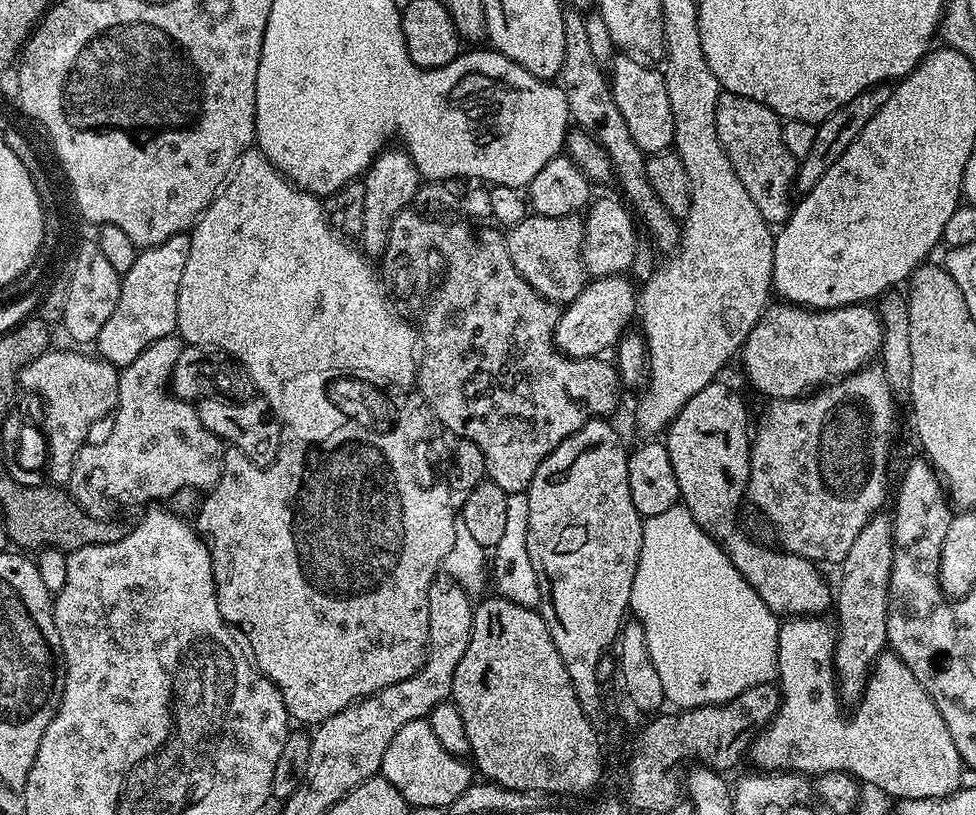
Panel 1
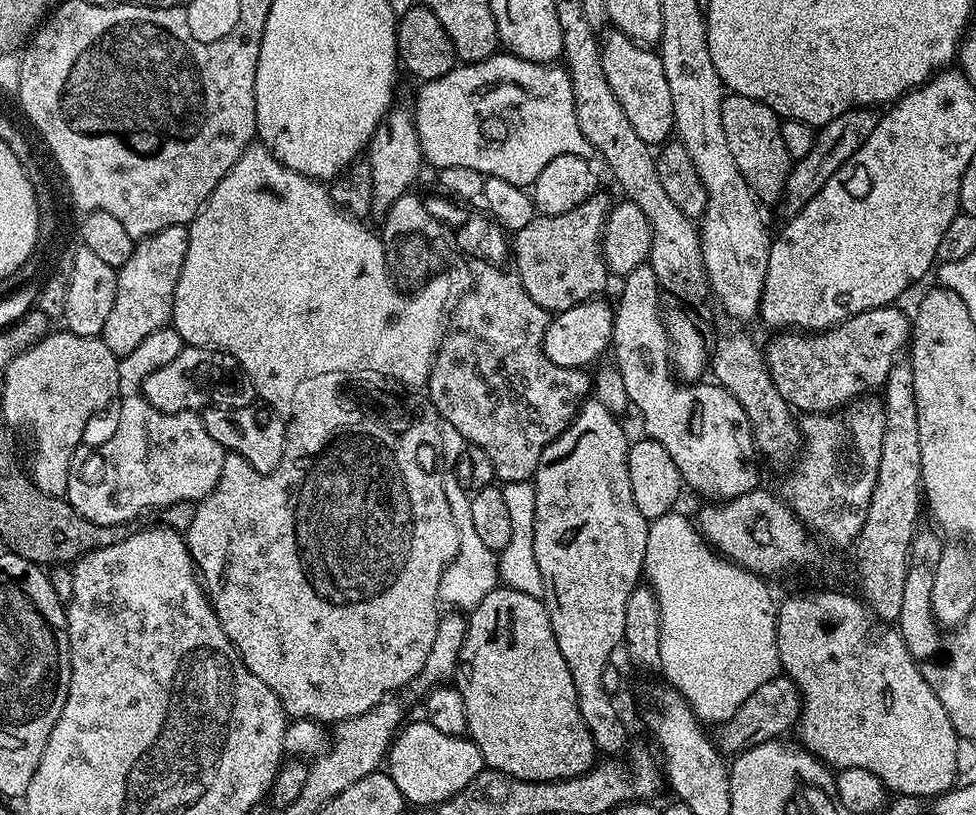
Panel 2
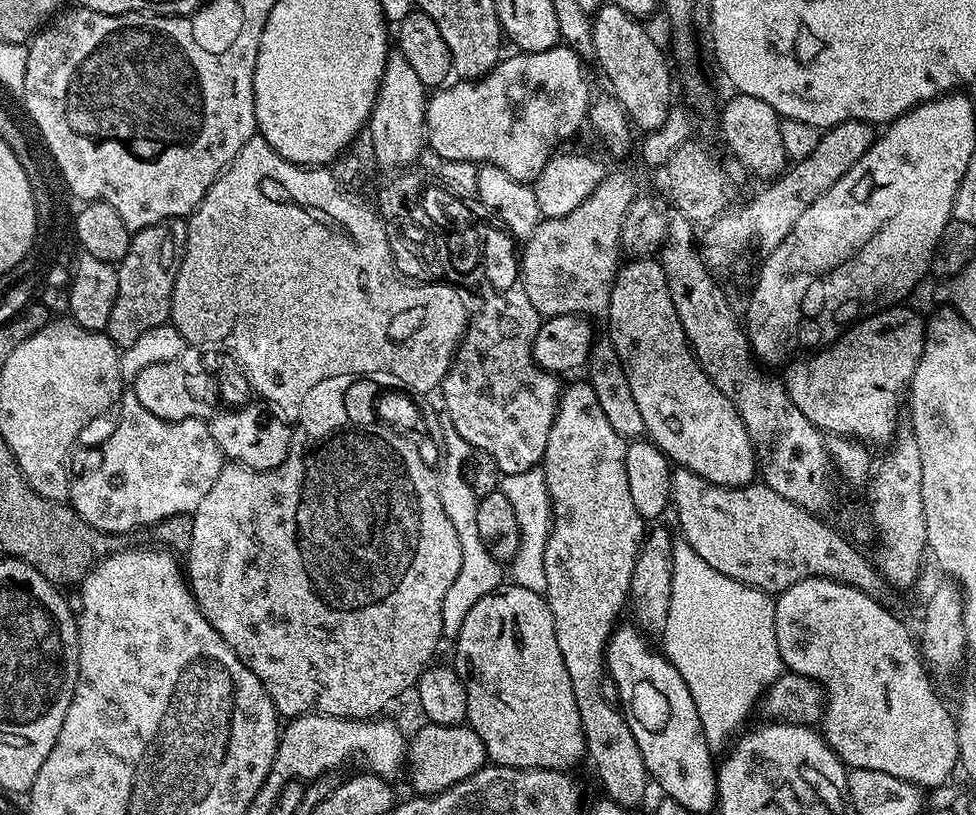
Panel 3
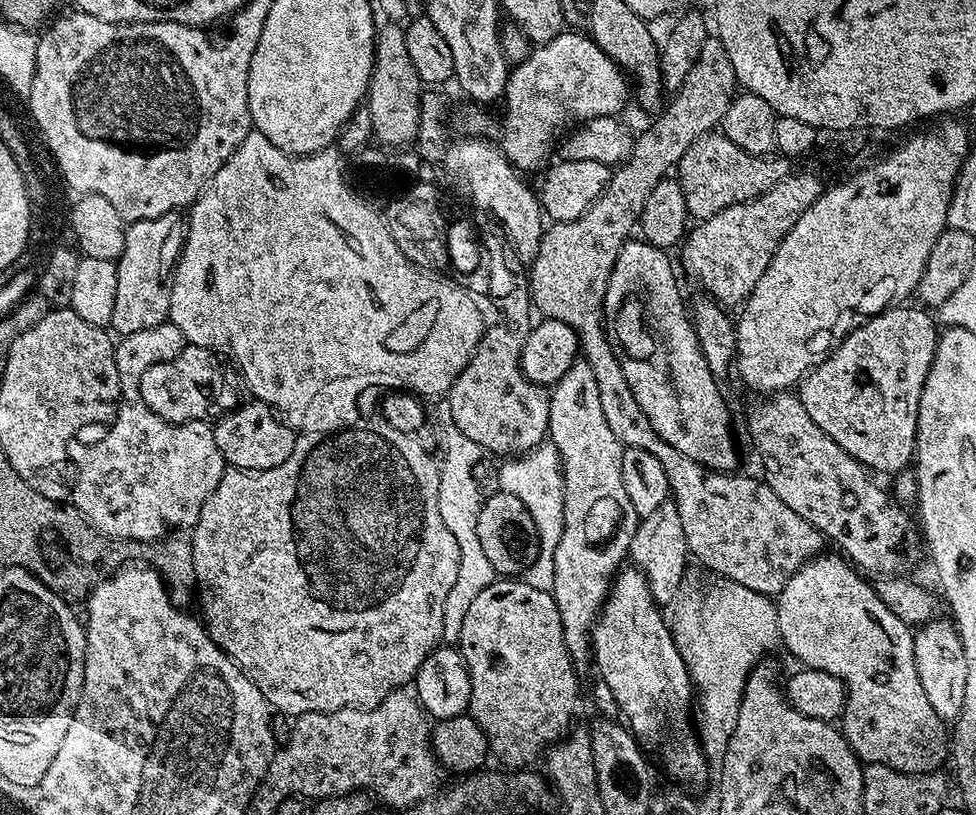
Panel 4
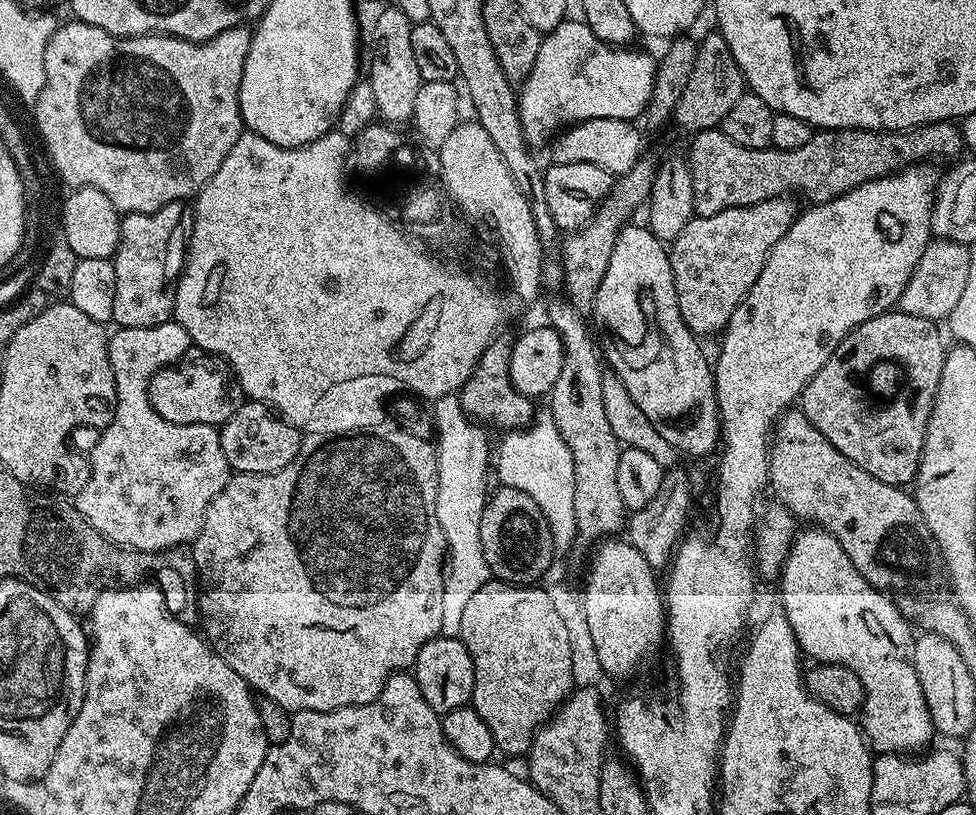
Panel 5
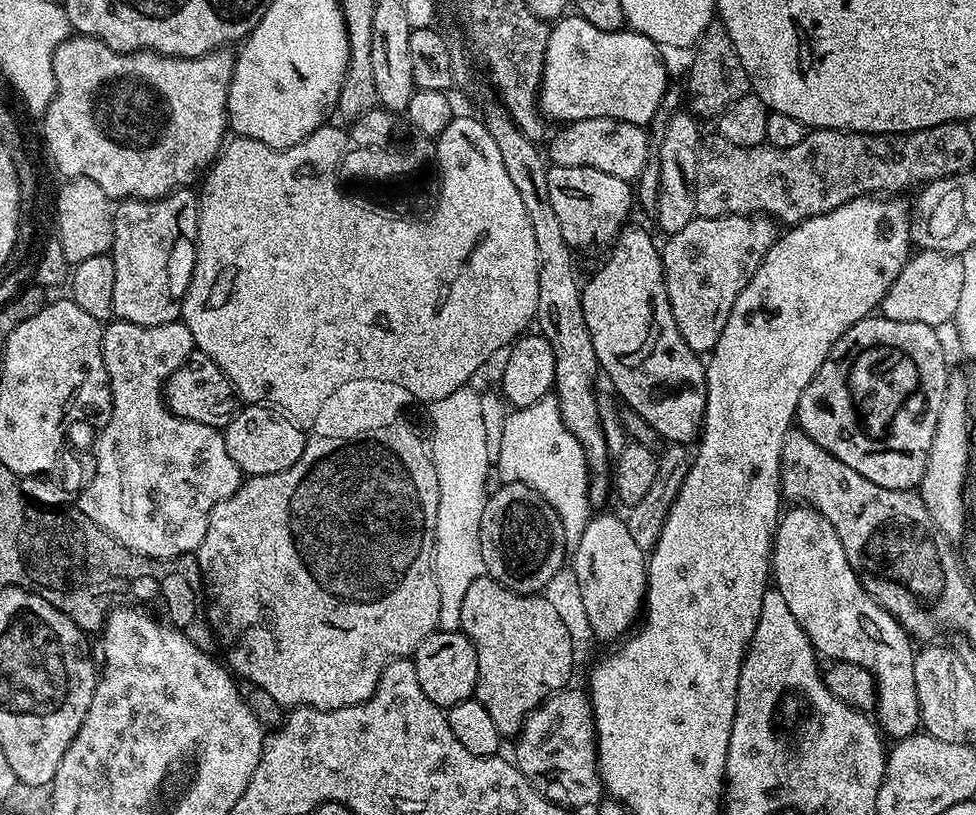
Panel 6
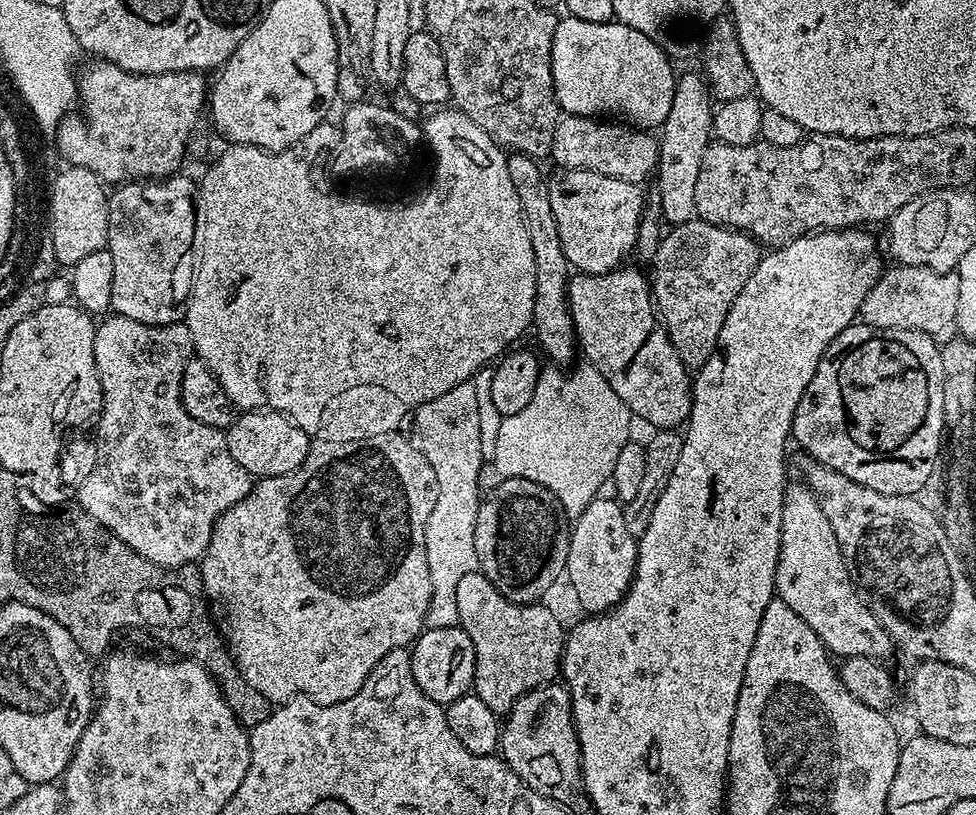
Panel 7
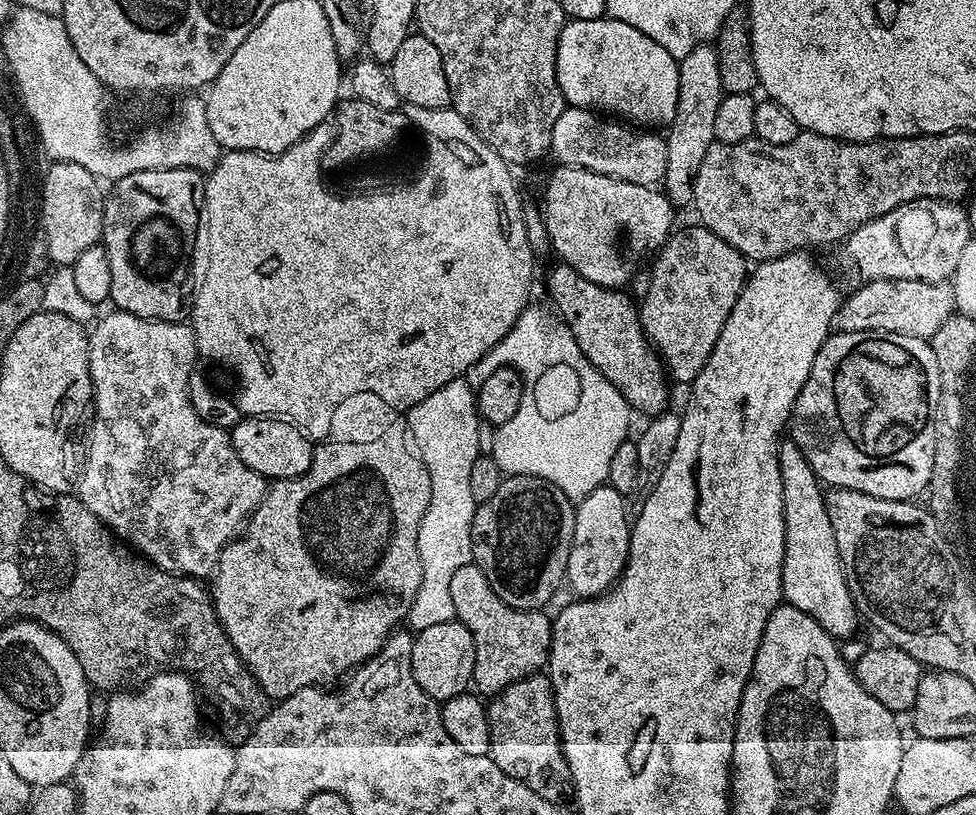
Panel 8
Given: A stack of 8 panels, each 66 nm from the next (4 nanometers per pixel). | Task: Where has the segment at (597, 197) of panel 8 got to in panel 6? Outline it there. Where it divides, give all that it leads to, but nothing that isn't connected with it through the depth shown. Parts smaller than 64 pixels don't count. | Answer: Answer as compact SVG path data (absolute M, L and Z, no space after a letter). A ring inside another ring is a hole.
M552 166L548 170L550 182L550 202L554 206L554 214L562 229L566 242L574 250L580 248L596 248L599 244L611 245L625 227L624 219L632 208L633 185L622 178L614 178L614 174L605 174L602 170L594 170L586 166Z

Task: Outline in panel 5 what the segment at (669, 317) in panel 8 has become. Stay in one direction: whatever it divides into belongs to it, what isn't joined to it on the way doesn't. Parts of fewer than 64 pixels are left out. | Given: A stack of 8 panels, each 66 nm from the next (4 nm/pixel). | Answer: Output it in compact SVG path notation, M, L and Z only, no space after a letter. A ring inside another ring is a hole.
M775 196L751 206L722 210L713 216L693 215L692 220L670 242L670 266L674 274L674 290L678 310L686 326L698 338L723 333L734 310L758 282L762 266L774 246L790 230L798 215L797 201Z

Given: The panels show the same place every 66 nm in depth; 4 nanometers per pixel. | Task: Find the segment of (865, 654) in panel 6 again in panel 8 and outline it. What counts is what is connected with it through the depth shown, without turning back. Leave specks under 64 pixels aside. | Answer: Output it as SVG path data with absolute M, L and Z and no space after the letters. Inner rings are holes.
M790 438L781 443L778 462L782 470L782 498L786 526L786 546L782 566L783 599L798 610L810 614L810 618L814 618L814 622L818 622L818 626L825 628L833 638L852 636L856 632L856 627L862 624L862 620L856 610L854 593L849 590L848 580L844 577L844 563L840 561L838 542L834 542L834 526L830 526L828 501L822 481L814 474L810 462L806 462L802 450L798 450L798 446Z

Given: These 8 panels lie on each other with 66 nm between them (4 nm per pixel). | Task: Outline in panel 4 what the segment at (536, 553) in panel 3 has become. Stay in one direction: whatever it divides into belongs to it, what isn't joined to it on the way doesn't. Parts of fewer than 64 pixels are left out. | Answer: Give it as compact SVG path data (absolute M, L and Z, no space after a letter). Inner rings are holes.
M545 442L531 448L523 456L508 458L499 465L500 491L514 494L514 498L522 501L522 506L530 510L530 518L534 518L536 534L540 538L540 549L534 562L522 573L522 578L534 590L551 592L554 586L554 550L558 546L558 538L562 538L564 525L564 475L560 465L560 455L555 446Z

